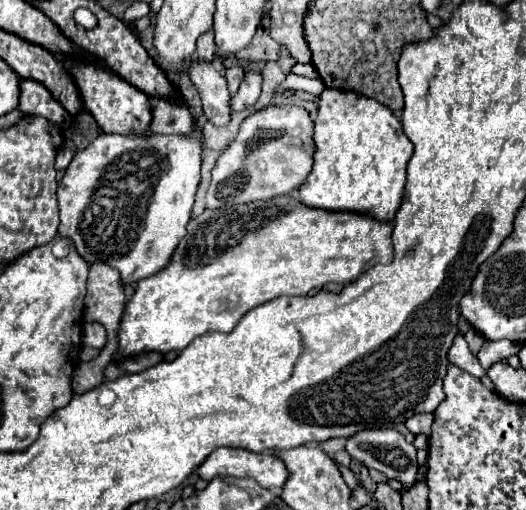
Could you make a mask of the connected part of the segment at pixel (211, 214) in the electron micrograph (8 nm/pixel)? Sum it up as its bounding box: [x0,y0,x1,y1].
[120,196,394,356]

